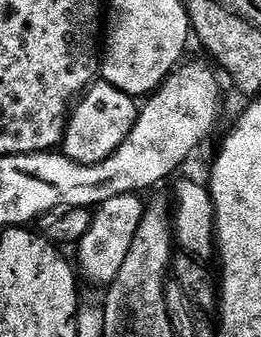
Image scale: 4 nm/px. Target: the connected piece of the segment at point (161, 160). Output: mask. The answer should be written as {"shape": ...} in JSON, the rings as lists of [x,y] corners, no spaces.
{"shape":[[[203,63],[182,64],[172,72],[163,86],[154,92],[138,110],[138,115],[132,131],[122,141],[110,157],[91,166],[91,175],[95,179],[107,179],[107,195],[117,197],[143,193],[175,172],[191,155],[191,153],[208,137],[214,129],[221,111],[221,83],[214,69]]]}

